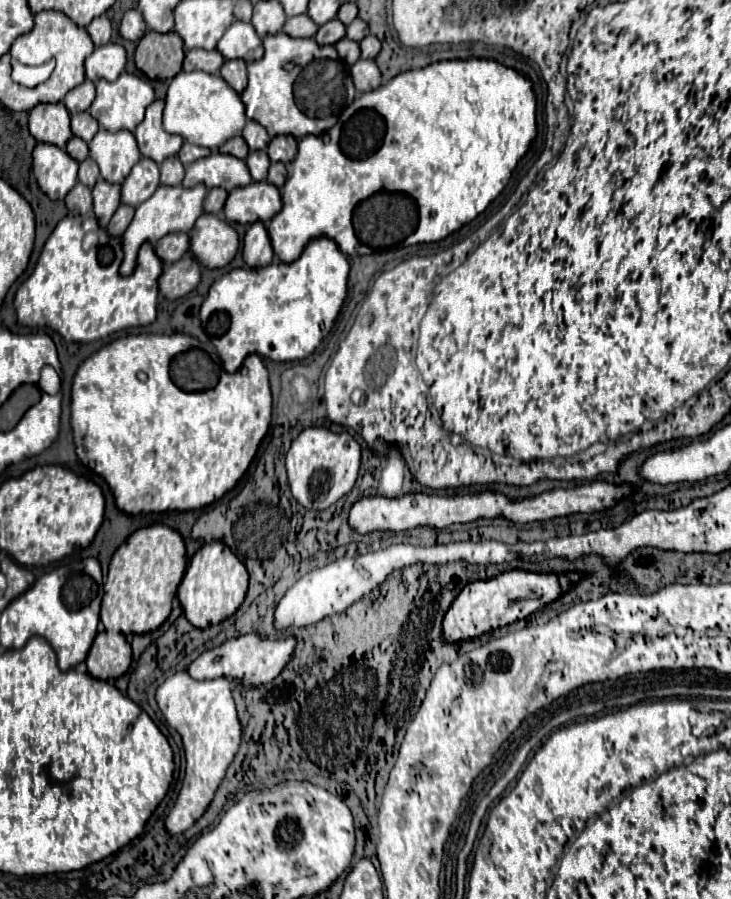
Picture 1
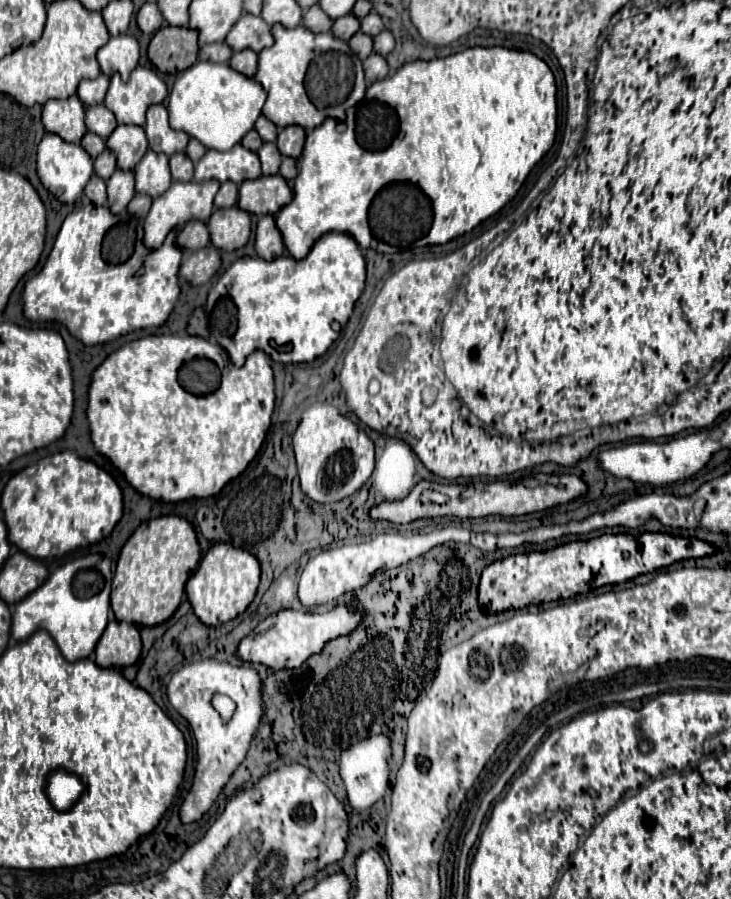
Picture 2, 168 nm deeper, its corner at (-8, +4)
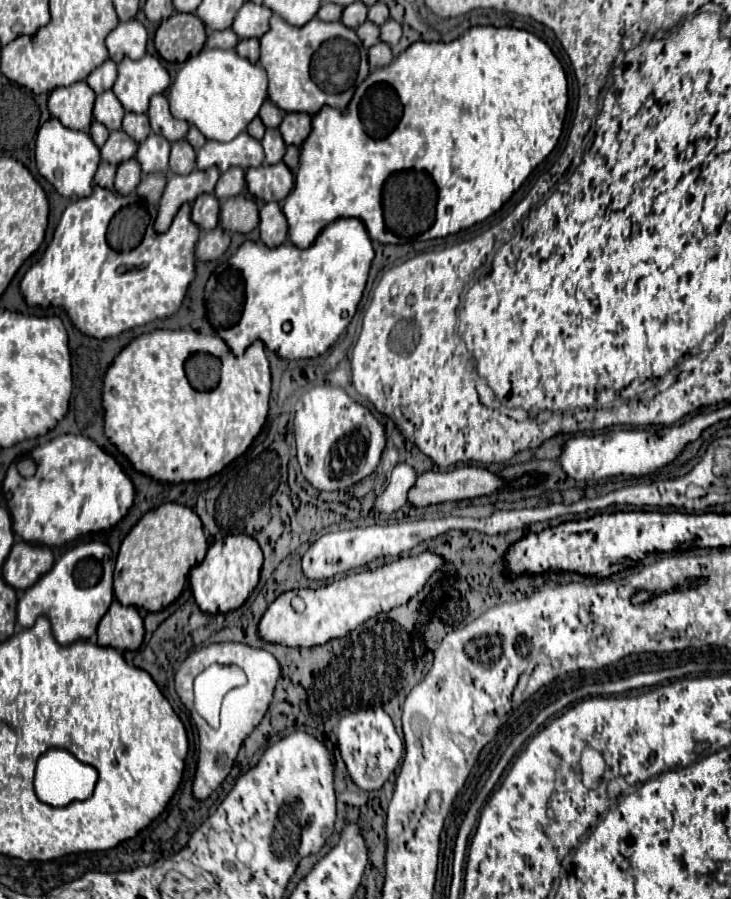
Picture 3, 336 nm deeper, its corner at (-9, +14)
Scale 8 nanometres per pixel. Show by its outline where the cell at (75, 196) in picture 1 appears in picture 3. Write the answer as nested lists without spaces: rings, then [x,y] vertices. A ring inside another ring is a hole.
[[[101,162],[99,164],[99,170],[95,174],[95,182],[101,186],[101,188],[113,188],[113,180],[115,180],[115,166],[113,164],[107,164],[107,162]]]

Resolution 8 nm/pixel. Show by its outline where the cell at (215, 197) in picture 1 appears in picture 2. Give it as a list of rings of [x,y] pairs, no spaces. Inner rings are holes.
[[[234,182],[220,184],[220,190],[214,198],[214,206],[216,208],[230,208],[236,202],[238,202],[238,184],[234,184]]]

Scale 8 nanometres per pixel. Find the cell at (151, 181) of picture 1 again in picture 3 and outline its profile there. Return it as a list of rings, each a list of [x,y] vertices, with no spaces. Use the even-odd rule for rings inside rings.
[[[149,134],[147,140],[139,144],[139,150],[135,154],[139,160],[143,174],[151,172],[169,172],[169,142],[165,136],[159,134]]]

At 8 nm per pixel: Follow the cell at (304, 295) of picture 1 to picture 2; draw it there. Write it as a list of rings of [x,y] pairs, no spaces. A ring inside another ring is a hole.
[[[328,232],[324,234],[310,254],[302,260],[294,260],[292,256],[280,256],[276,260],[262,260],[244,256],[236,260],[218,280],[218,284],[208,294],[208,320],[212,336],[218,344],[230,354],[234,366],[242,366],[246,356],[254,350],[266,352],[274,362],[282,364],[298,364],[298,362],[312,362],[314,358],[322,356],[330,344],[338,338],[340,326],[348,322],[354,302],[364,290],[366,280],[366,262],[360,252],[356,240],[348,234]]]

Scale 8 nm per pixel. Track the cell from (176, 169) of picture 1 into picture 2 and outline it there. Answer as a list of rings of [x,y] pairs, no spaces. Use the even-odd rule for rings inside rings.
[[[178,152],[178,154],[170,156],[170,170],[172,170],[172,178],[174,180],[188,182],[188,180],[192,180],[194,164],[192,164],[192,160],[184,152]]]

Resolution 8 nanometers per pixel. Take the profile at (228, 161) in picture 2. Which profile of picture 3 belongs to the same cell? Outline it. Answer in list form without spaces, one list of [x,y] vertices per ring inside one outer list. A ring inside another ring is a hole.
[[[241,132],[231,142],[217,142],[207,140],[207,144],[197,152],[197,168],[207,170],[209,166],[217,166],[219,172],[227,172],[231,166],[239,168],[251,168],[265,164],[265,154],[261,148],[261,142],[249,136],[247,132]]]

